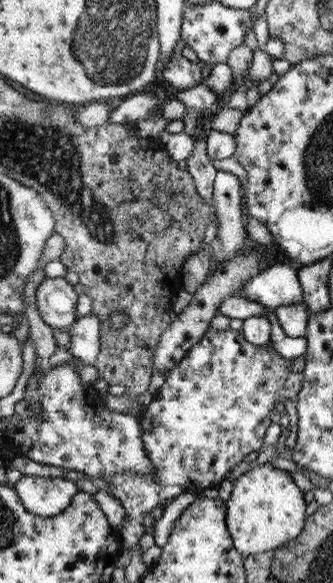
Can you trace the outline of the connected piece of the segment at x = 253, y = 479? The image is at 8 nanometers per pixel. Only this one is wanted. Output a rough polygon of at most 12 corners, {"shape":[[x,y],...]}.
{"shape":[[269,460],[234,481],[228,530],[243,558],[304,530],[305,495]]}

